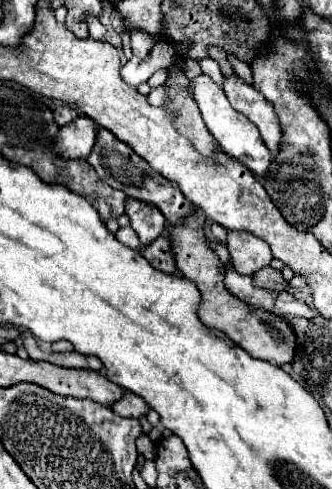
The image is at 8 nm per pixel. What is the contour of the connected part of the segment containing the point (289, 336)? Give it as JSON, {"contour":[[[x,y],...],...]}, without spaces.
{"contour":[[[197,212],[189,216],[185,222],[179,226],[173,226],[173,254],[177,258],[177,268],[183,272],[185,278],[195,282],[195,286],[201,292],[201,308],[199,308],[199,318],[203,320],[205,326],[215,328],[225,332],[235,344],[239,344],[243,350],[247,350],[253,358],[271,362],[275,366],[291,364],[295,358],[297,350],[297,336],[293,334],[293,328],[281,320],[277,314],[269,314],[267,310],[251,310],[247,302],[241,302],[237,296],[233,296],[225,284],[223,284],[223,262],[213,254],[213,250],[207,246],[205,236],[203,236],[203,224],[205,224],[205,214]]]}

